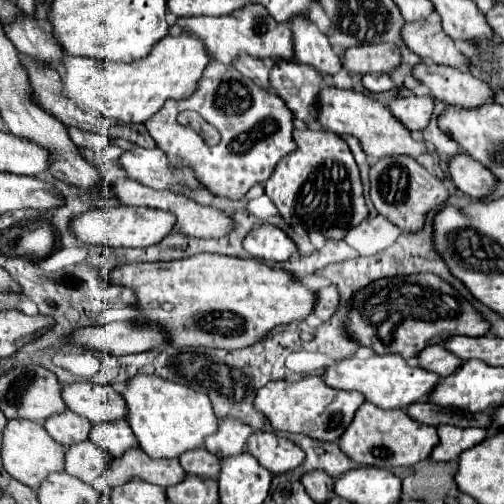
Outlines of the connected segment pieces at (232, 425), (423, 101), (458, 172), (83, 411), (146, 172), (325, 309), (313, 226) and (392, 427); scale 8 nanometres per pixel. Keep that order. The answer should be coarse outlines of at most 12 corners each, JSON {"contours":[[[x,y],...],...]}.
{"contours":[[[220,420],[206,438],[218,458],[246,452],[254,430],[240,420]],[[430,96],[392,98],[394,118],[410,131],[426,128]],[[462,152],[448,158],[448,174],[470,198],[486,198],[492,172]],[[74,382],[62,388],[72,412],[92,424],[126,420],[112,386]],[[136,146],[118,162],[128,178],[154,190],[200,182],[160,148]],[[334,286],[316,290],[318,304],[314,316],[328,320],[338,306]],[[294,130],[266,180],[290,226],[344,238],[368,208],[348,144]],[[364,402],[338,438],[360,466],[426,460],[434,426]]]}

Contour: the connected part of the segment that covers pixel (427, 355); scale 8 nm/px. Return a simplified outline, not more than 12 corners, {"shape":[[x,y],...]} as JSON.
{"shape":[[442,344],[418,352],[418,366],[448,376],[462,364]]}

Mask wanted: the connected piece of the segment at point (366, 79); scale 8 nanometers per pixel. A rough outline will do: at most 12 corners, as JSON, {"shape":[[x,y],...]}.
{"shape":[[366,74],[362,84],[368,92],[394,88],[388,74]]}

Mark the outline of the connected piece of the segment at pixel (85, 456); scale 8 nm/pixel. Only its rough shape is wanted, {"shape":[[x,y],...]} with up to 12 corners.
{"shape":[[90,440],[66,448],[66,472],[86,484],[112,456]]}

